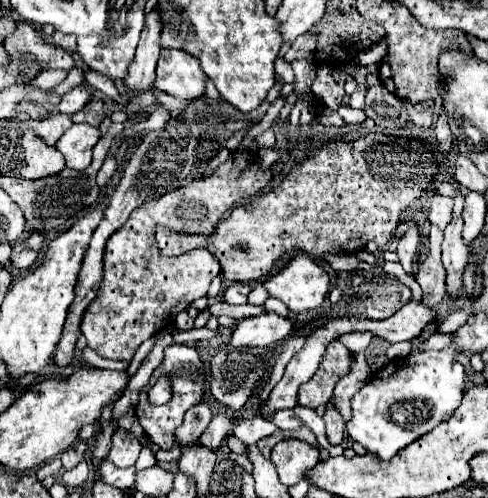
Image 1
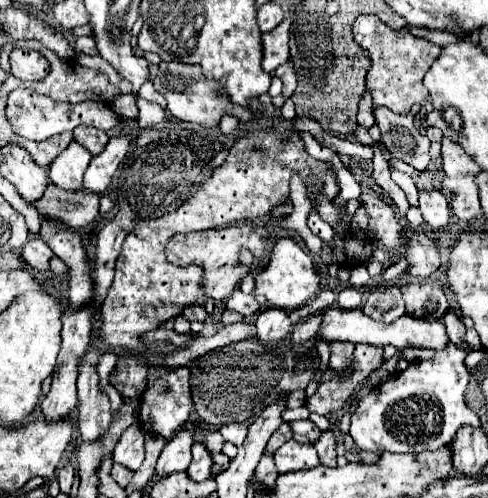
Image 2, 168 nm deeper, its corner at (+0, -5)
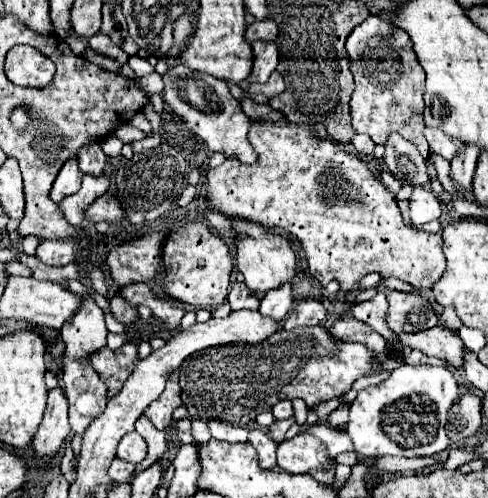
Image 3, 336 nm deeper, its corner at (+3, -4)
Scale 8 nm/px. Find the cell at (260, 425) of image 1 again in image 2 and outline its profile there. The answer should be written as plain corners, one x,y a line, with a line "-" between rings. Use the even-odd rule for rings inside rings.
226,424
226,426
222,426
218,432
222,434
224,440
240,446
240,444
244,442
246,434
248,434
248,426
244,426
244,424

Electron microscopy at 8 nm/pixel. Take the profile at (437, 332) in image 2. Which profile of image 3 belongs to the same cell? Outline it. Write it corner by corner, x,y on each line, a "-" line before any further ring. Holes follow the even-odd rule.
443,325
431,327
429,331
413,333
413,335
397,335
397,339
411,349
423,351
425,355
433,355
449,361
453,367
463,365
463,341
455,331

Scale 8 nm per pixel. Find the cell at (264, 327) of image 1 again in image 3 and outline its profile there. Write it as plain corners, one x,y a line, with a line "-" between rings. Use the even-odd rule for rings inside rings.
285,285
285,287
279,287
279,289
269,291
269,293
263,295
259,313
261,313
261,315
269,315
269,317
275,319
277,323
281,323
281,321
287,317
289,309
291,309
291,303
293,303
291,285

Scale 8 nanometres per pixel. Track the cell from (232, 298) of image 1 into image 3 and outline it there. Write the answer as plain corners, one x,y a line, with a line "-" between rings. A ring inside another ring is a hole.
233,283
231,285
227,301
231,303
233,311
239,311
239,309
259,309
259,297
253,295
243,283

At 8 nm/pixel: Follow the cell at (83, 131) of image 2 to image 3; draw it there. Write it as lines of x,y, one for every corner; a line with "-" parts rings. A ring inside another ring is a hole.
89,143
89,147
83,147
77,153
77,159
79,159
79,169
83,173
99,175
99,173
103,173
107,157
105,157
105,153
101,149
101,143

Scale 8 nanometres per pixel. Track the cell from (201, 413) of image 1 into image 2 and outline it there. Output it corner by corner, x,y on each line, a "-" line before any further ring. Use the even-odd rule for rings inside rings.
182,430
174,440
170,440
160,458
158,458
158,464
154,468
154,480
160,480
164,476
170,476
174,472
184,472
190,464
190,448
192,448
192,436
194,432
192,430

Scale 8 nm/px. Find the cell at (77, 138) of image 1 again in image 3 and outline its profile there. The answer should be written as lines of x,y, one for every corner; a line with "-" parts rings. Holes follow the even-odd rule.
69,159
69,163
65,163
61,167
61,171
57,173
57,179
53,183
53,189
51,189
51,199
55,203
63,201
65,197
73,195
79,191
81,187
81,171
77,167
77,159

